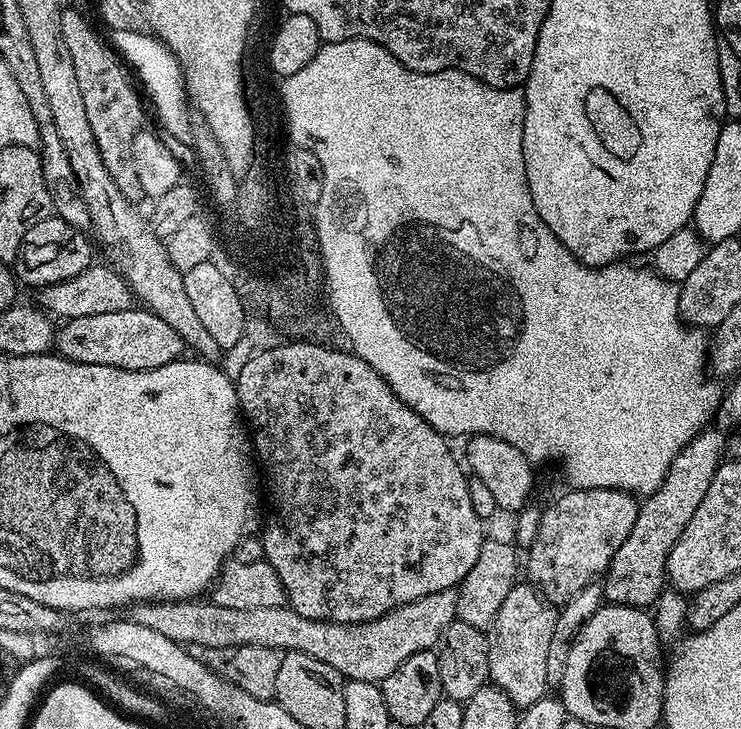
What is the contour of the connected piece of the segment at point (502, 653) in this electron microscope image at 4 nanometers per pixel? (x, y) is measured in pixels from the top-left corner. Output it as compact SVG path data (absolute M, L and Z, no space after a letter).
M518 582L506 594L502 607L494 618L491 628L487 629L489 646L488 680L495 687L502 689L511 698L517 709L529 708L538 702L549 691L550 685L546 674L546 657L550 651L550 638L554 635L554 622L556 621L557 605L553 604L539 588L528 582Z

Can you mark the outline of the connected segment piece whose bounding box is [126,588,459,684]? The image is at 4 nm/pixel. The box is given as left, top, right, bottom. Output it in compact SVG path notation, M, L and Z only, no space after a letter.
M456 588L426 594L426 598L406 602L361 624L336 624L332 620L302 618L302 614L287 606L230 610L230 606L218 606L204 598L141 602L131 605L126 616L138 626L147 626L149 630L193 649L215 650L249 644L279 648L283 653L305 652L310 654L310 658L318 658L318 662L326 662L326 666L338 670L345 680L380 684L390 678L390 674L394 674L394 670L398 670L410 654L426 652L440 644L445 630L456 620L458 596Z

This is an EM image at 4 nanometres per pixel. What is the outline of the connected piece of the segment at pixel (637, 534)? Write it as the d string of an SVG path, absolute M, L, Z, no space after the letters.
M709 426L684 447L678 458L674 458L662 486L640 504L638 522L634 522L630 538L618 546L602 577L607 603L630 604L633 608L647 609L659 600L666 588L670 550L674 550L674 542L682 538L682 530L686 530L686 522L694 518L694 510L698 510L702 498L706 498L706 490L710 490L710 482L714 482L714 474L725 455L723 452L723 434L716 426Z

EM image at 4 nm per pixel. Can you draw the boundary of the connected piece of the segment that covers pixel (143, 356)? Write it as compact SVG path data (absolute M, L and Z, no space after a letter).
M143 306L118 310L118 314L86 314L82 318L64 320L59 325L54 348L61 356L74 362L94 366L114 366L127 372L154 370L185 355L184 339L158 314Z

